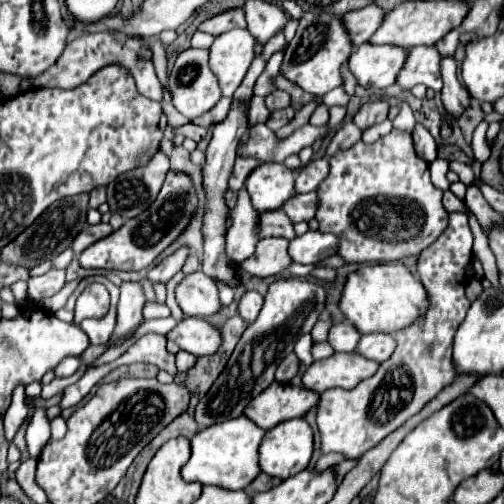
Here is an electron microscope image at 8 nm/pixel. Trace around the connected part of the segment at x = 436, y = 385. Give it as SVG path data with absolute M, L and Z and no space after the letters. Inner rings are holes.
M450 214L448 228L420 254L418 278L430 294L430 308L424 318L416 320L408 328L398 330L396 352L390 360L380 364L376 376L362 380L352 390L330 388L320 394L316 404L316 424L320 430L320 452L338 452L346 460L356 460L390 432L402 426L410 416L420 412L420 408L432 400L444 386L452 384L456 378L456 368L452 364L452 340L464 320L470 302L464 294L466 268L472 256L472 230L468 226L466 214Z

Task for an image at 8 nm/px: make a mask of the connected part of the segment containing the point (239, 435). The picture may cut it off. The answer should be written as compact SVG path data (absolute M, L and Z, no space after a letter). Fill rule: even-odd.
M246 416L236 420L226 420L224 424L212 424L212 428L204 428L190 438L192 456L182 466L180 474L186 482L200 482L218 486L224 490L244 490L250 482L260 474L258 468L258 446L264 436L262 428L256 428L252 420L248 422Z

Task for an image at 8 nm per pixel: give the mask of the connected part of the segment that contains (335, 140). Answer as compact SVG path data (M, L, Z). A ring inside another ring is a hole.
M346 122L342 124L342 128L332 136L332 142L326 150L328 156L332 156L332 152L338 152L338 150L344 150L344 148L350 148L352 144L356 144L362 136L362 130L354 124L354 122Z

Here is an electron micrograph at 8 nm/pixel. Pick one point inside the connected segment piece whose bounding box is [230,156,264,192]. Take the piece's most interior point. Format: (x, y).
(243, 167)

